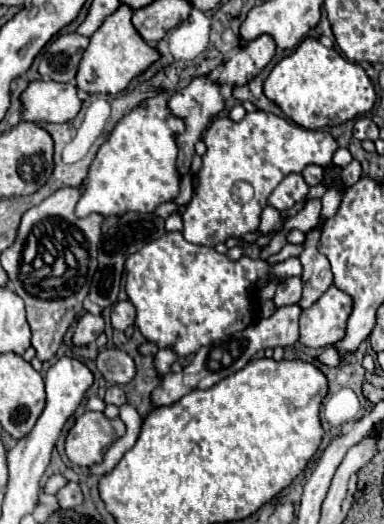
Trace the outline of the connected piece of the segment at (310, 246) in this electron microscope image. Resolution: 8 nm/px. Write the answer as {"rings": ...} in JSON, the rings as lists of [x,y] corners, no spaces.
{"rings":[[[311,230],[307,232],[307,240],[303,244],[301,262],[303,262],[303,298],[299,302],[301,308],[309,308],[313,302],[319,300],[319,296],[331,286],[333,276],[329,276],[329,262],[327,258],[317,250],[319,232]]]}

